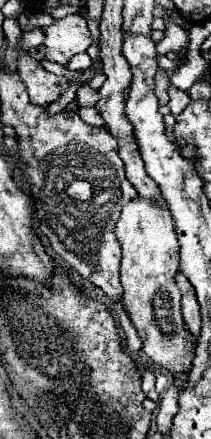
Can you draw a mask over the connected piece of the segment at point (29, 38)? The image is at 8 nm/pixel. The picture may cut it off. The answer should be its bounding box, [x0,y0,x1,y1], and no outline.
[21,28,43,50]

